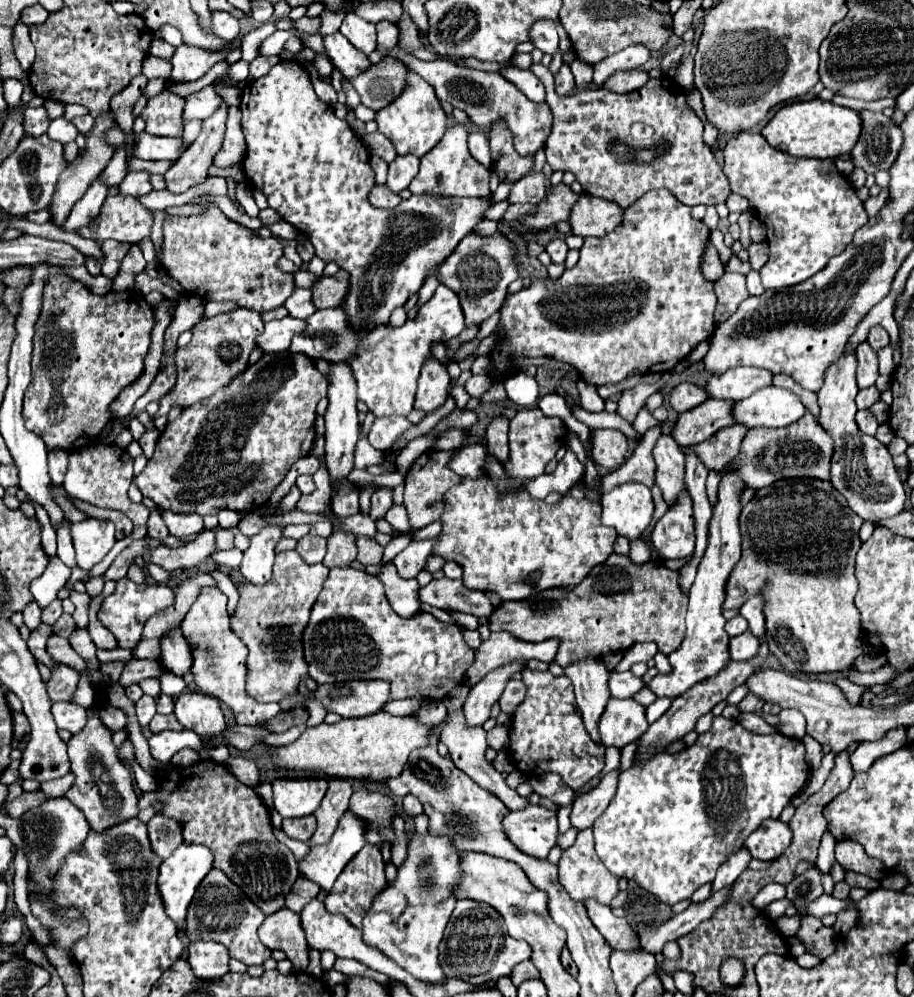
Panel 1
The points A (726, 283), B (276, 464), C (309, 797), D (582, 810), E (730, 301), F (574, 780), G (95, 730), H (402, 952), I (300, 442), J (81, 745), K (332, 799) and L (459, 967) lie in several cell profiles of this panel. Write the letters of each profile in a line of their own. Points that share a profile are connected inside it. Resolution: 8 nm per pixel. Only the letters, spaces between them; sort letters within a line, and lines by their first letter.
A E
B I
C
D
F
G J
H
K
L

